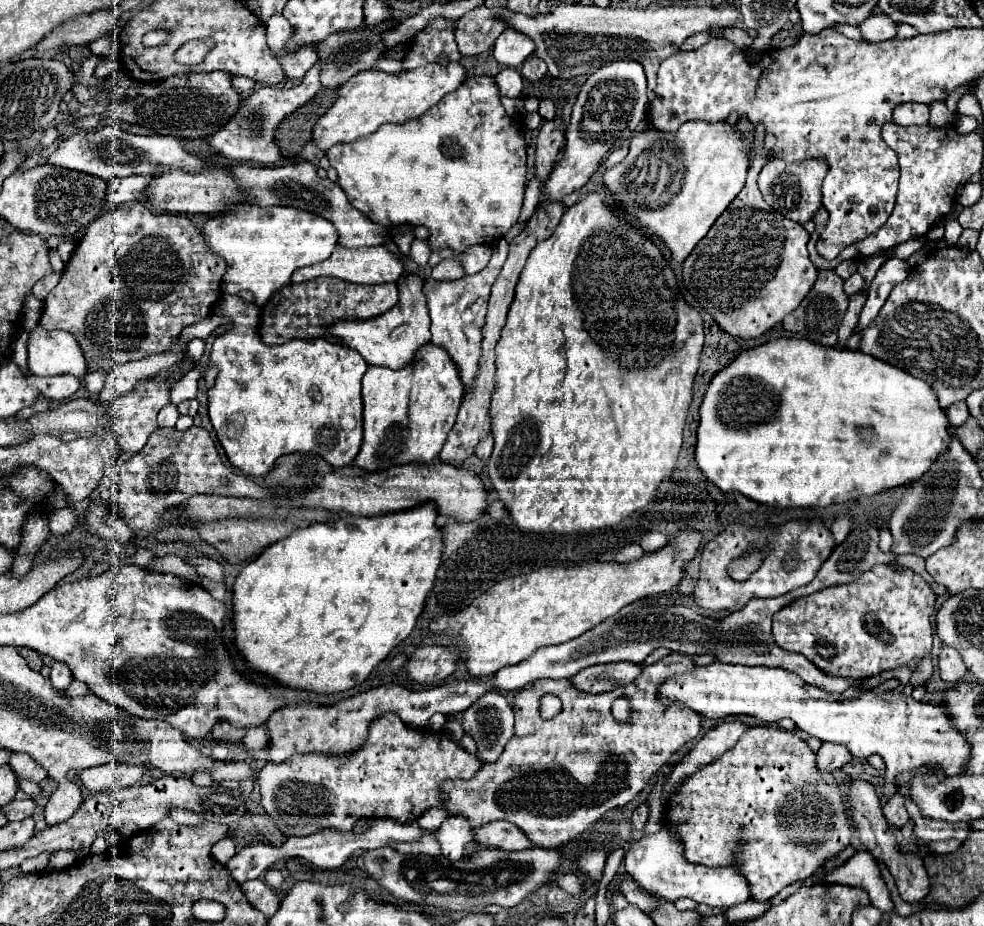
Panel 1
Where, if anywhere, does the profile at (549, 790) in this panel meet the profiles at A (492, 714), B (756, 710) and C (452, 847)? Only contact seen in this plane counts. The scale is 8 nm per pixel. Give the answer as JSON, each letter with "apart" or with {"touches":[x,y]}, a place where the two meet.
{"A":{"touches":[508,741]},"B":{"touches":[675,705]},"C":{"touches":[462,818]}}

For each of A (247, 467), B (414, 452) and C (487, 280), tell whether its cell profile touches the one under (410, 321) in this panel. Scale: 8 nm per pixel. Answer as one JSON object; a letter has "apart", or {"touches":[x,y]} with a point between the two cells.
{"A":{"touches":[356,351]},"B":{"touches":[402,367]},"C":{"touches":[428,309]}}

